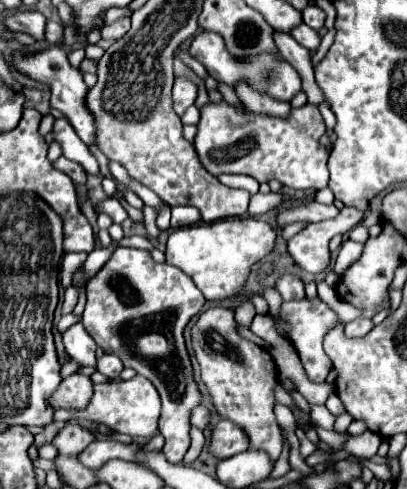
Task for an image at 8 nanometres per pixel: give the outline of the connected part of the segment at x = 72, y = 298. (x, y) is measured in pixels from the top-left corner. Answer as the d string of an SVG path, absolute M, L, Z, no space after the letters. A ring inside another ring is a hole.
M72 285L72 287L66 289L66 297L64 297L64 305L62 305L62 313L64 313L64 315L66 315L66 313L72 313L72 309L76 307L76 303L78 303L78 293L80 293L80 289L78 289L76 285Z

